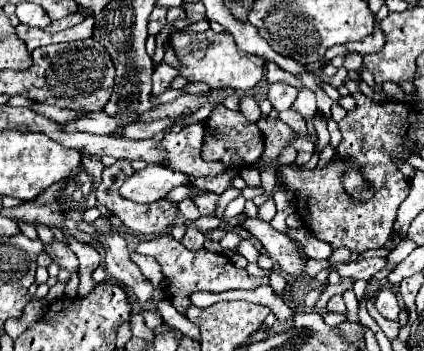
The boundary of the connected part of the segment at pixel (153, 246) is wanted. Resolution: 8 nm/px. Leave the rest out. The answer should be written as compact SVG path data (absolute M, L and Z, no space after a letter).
M171 233L165 235L157 235L149 241L143 241L135 247L137 253L141 255L153 255L159 265L163 267L163 275L165 275L165 287L167 287L167 295L171 299L171 303L177 307L177 311L185 313L183 309L187 309L191 305L189 295L193 291L213 291L213 293L221 293L221 291L229 291L229 289L255 289L259 285L267 285L269 279L267 277L249 277L245 269L235 267L229 257L225 255L217 255L211 253L207 249L199 249L199 251L191 251L187 247L183 247L179 241L173 239Z

